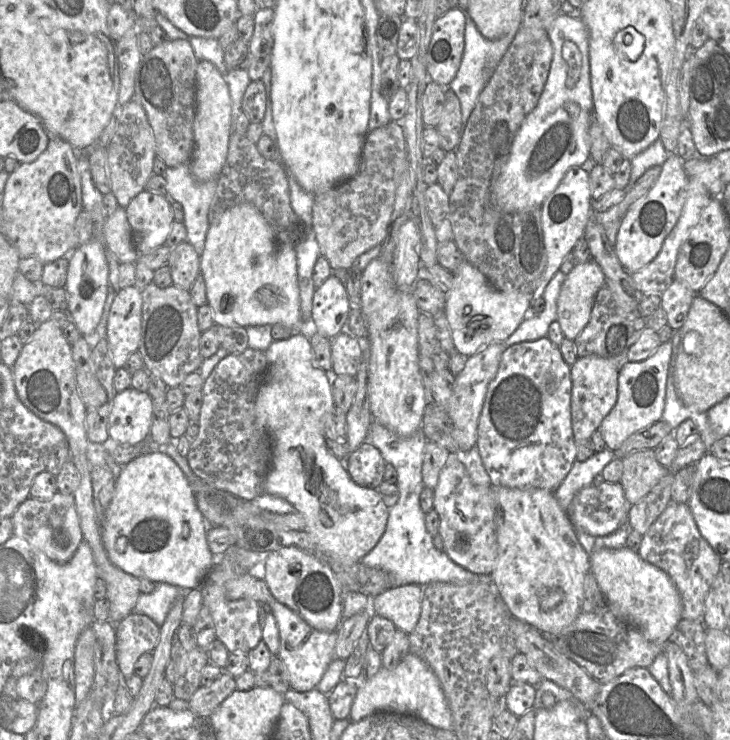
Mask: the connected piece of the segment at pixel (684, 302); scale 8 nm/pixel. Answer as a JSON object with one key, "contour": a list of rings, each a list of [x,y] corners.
{"contour":[[[674,280],[661,294],[661,307],[667,315],[667,325],[673,330],[679,330],[685,323],[696,294],[678,280]]]}

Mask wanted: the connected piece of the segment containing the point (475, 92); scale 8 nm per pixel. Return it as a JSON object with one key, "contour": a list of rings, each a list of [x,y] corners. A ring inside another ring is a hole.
{"contour":[[[465,13],[465,47],[460,67],[455,78],[450,82],[451,89],[460,101],[463,126],[476,105],[478,97],[486,85],[491,73],[507,51],[515,36],[505,36],[498,40],[488,40],[482,36],[468,13]]]}

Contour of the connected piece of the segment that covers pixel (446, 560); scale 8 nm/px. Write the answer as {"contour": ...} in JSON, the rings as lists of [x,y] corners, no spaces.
{"contour":[[[372,420],[367,433],[367,438],[364,442],[369,442],[375,446],[381,453],[385,462],[391,464],[396,469],[396,486],[399,490],[399,499],[393,507],[389,508],[386,529],[376,546],[360,560],[362,564],[388,572],[391,576],[392,587],[406,584],[418,584],[420,586],[424,586],[434,581],[455,583],[493,583],[490,575],[474,574],[453,562],[445,552],[435,548],[433,544],[433,537],[426,530],[425,513],[420,507],[420,494],[425,487],[422,479],[422,464],[424,448],[427,443],[427,439],[423,432],[419,430],[412,436],[401,437],[391,432],[378,422]]]}

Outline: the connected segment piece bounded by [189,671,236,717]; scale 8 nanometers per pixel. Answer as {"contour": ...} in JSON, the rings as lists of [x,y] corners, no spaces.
{"contour":[[[223,671],[210,686],[200,686],[195,691],[189,700],[189,709],[198,715],[209,717],[235,690],[235,678]]]}

